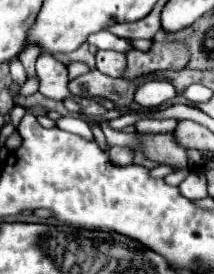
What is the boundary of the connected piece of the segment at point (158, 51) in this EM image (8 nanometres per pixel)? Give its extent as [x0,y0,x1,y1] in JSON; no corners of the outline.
[124,43,188,79]

